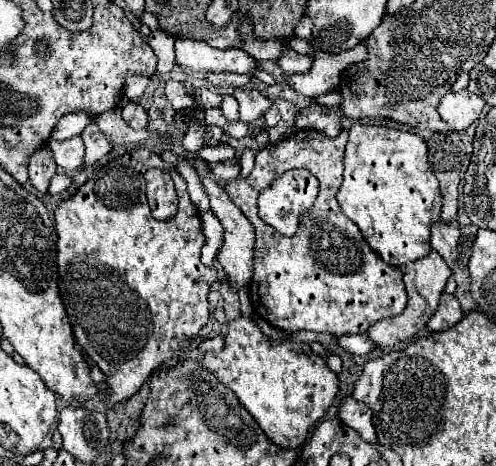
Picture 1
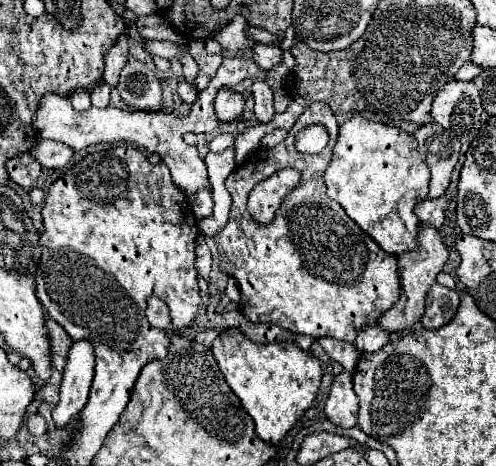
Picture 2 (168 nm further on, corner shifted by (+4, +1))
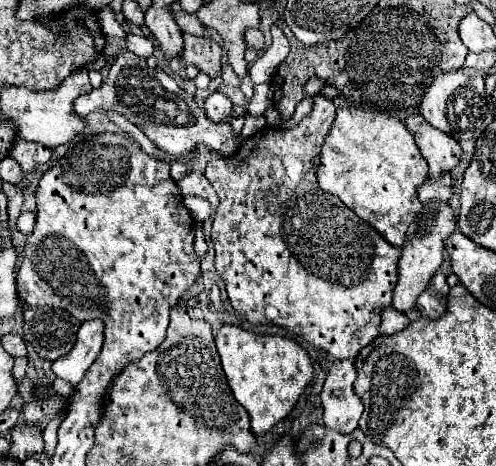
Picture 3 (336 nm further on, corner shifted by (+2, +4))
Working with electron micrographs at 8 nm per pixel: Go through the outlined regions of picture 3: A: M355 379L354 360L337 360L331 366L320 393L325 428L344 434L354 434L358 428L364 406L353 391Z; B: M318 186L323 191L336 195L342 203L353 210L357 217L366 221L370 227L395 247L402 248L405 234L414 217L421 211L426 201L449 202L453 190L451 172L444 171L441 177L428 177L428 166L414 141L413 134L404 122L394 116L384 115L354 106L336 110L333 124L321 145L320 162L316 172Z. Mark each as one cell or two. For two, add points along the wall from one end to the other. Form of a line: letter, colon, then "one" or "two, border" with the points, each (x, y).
A: one
B: two, border (427, 175), (416, 189), (416, 195), (422, 203)

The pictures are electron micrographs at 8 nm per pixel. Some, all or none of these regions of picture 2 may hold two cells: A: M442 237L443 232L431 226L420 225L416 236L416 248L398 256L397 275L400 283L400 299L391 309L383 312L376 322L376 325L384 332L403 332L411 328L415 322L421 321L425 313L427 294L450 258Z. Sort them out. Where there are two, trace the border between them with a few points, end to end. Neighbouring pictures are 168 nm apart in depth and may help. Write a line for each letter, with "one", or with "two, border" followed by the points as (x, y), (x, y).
A: one

